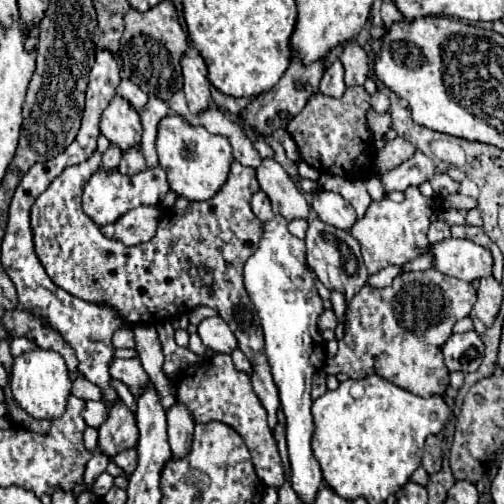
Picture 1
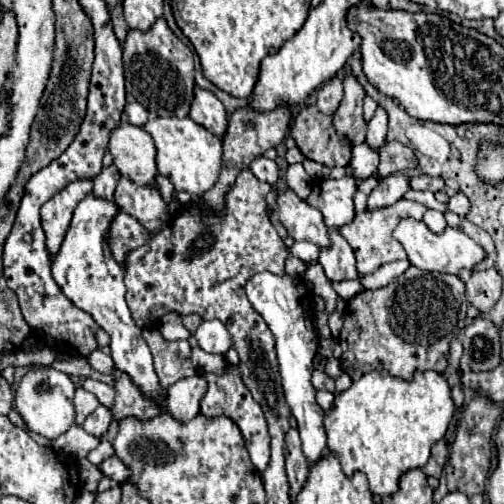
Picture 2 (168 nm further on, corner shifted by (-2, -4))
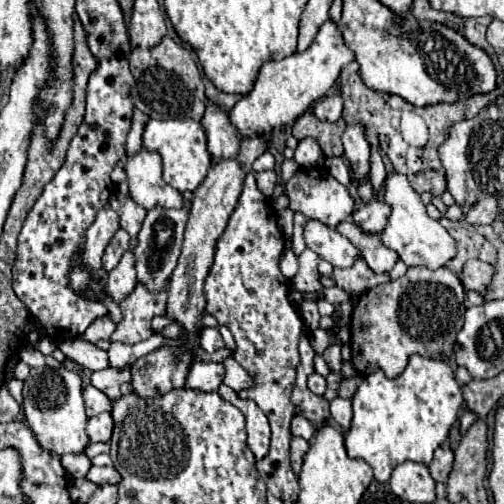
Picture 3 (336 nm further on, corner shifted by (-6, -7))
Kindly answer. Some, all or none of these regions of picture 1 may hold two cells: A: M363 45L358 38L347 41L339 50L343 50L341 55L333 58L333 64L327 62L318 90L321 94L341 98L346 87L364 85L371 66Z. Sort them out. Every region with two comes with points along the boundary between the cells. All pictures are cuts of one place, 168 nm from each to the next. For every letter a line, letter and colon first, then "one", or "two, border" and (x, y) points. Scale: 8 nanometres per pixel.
A: two, border (336, 56), (343, 66), (343, 78), (346, 86)

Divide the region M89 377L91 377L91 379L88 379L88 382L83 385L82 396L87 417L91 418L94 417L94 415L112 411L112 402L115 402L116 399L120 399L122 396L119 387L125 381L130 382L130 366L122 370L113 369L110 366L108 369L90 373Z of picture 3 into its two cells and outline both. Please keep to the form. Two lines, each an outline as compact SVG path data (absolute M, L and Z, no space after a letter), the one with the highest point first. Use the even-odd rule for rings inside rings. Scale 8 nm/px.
M110 366L108 369L90 373L89 377L91 379L88 379L88 383L91 386L102 391L111 402L115 402L122 396L119 391L121 384L125 381L130 382L130 366L122 370L113 369Z
M88 382L83 385L82 396L88 418L112 411L112 402L107 395L104 395L102 391L91 386Z

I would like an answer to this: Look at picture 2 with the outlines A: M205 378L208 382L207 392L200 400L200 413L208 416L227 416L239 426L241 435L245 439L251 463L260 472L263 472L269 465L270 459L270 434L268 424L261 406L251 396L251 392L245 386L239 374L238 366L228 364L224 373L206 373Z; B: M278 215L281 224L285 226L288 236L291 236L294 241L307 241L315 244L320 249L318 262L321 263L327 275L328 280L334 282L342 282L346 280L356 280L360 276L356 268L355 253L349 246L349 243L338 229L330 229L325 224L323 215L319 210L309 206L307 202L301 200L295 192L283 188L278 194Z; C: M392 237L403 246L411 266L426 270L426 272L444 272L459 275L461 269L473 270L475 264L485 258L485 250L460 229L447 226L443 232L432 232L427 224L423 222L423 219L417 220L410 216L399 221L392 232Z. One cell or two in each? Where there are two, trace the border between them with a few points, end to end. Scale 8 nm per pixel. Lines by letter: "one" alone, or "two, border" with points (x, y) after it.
A: one
B: two, border (329, 228), (328, 238), (331, 242), (330, 246), (319, 248)
C: one

